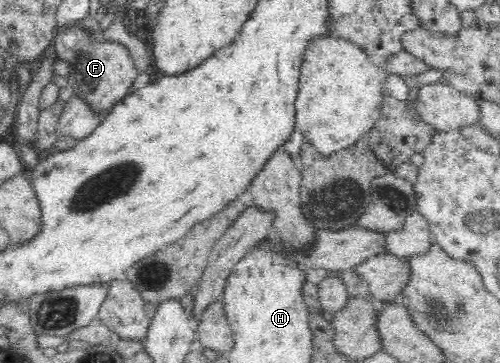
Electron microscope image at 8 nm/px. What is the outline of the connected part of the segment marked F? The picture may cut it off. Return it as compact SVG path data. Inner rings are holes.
M78 23L59 30L54 38L54 43L58 58L67 60L71 65L68 70L68 84L73 87L73 95L85 98L91 103L91 107L95 111L106 114L119 99L132 91L131 86L133 86L138 71L129 56L129 50L123 44L106 40L105 34L100 35L99 33L84 31Z

